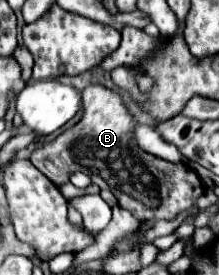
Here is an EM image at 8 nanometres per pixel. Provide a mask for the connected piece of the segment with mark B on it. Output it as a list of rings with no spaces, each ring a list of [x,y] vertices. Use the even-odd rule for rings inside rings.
[[[89,85],[83,89],[83,103],[85,103],[85,113],[83,119],[73,125],[71,129],[65,129],[57,139],[53,139],[51,143],[45,143],[41,147],[37,147],[29,161],[47,177],[51,179],[55,185],[59,183],[67,183],[69,175],[75,171],[83,171],[87,173],[95,185],[99,185],[101,189],[109,189],[119,205],[127,211],[131,211],[139,221],[159,221],[159,219],[173,219],[177,213],[189,209],[195,199],[203,193],[203,183],[199,181],[199,177],[195,177],[195,173],[187,171],[187,179],[183,181],[183,175],[179,169],[175,173],[171,173],[171,165],[187,165],[187,163],[169,163],[161,157],[155,157],[151,153],[141,151],[133,141],[135,141],[135,127],[137,127],[137,119],[133,117],[133,113],[125,107],[123,99],[119,93],[103,87],[103,85]]]

